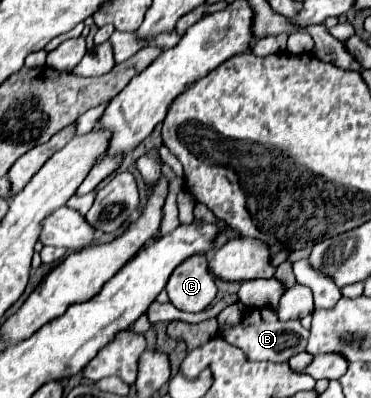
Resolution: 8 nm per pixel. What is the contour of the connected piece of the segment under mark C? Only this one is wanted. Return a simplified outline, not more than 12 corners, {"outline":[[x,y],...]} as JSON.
{"outline":[[205,256],[177,266],[165,290],[183,312],[205,310],[217,294]]}

